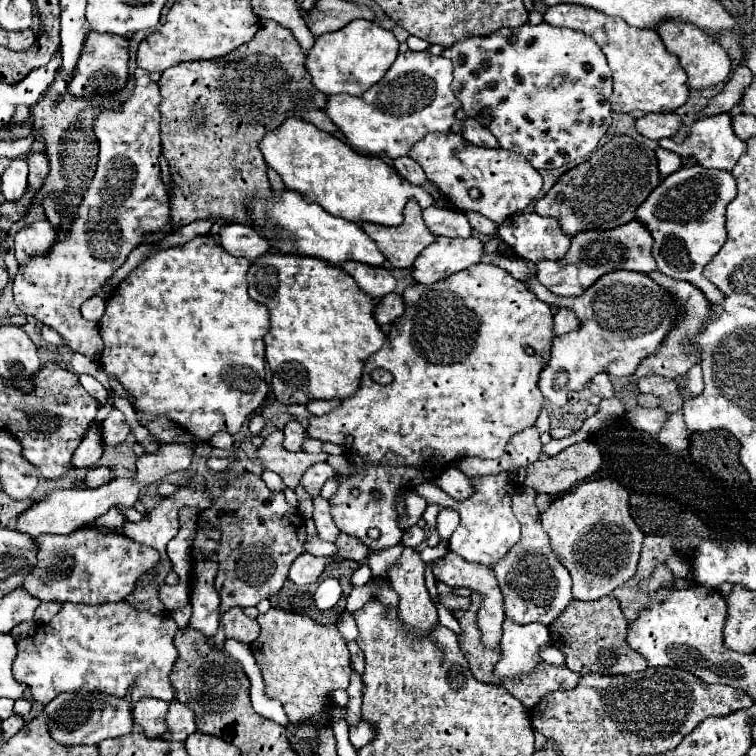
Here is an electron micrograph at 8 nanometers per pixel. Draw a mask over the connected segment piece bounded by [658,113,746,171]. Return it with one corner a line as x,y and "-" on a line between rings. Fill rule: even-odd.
720,113
720,115
710,115
710,117
698,119
692,125
688,139
682,145
676,145
672,139
660,139
658,143
670,151
676,151
678,155
694,157
702,167
726,169
726,171
730,171
736,165
736,161
744,155
744,149
746,149
746,143
742,139
738,139
736,133
732,131
732,113

